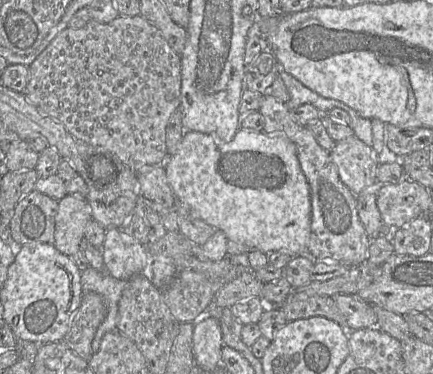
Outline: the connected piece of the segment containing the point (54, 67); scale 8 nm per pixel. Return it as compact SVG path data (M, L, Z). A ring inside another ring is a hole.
M118 16L109 23L90 19L82 28L66 28L28 67L29 79L21 93L40 113L62 123L76 140L105 148L135 173L164 166L169 156L166 127L181 102L181 56L143 16Z

